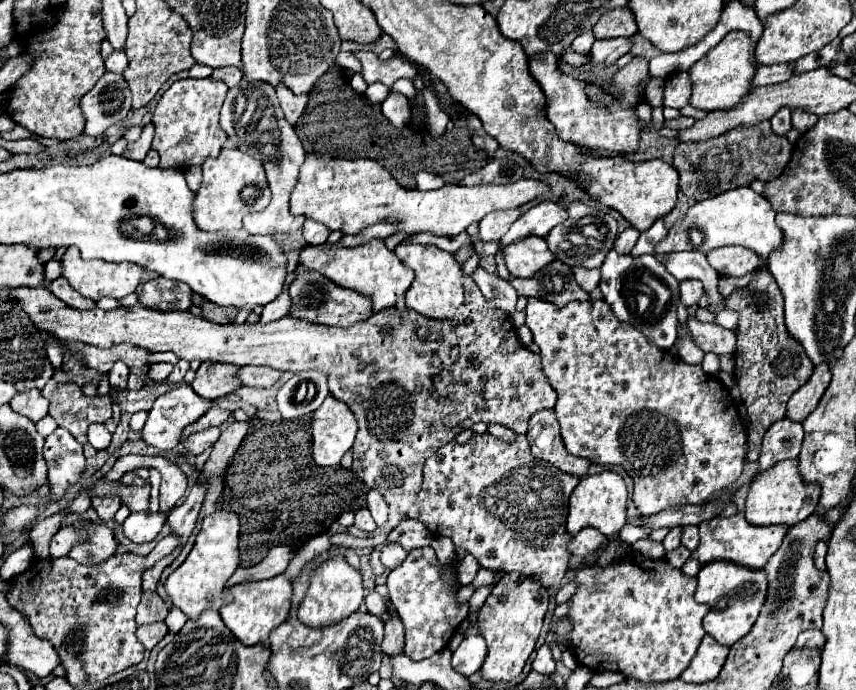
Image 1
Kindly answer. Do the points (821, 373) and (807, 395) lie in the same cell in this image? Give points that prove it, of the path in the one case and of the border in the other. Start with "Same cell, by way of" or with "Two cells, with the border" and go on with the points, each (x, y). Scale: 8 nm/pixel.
Same cell, by way of (813, 384)

